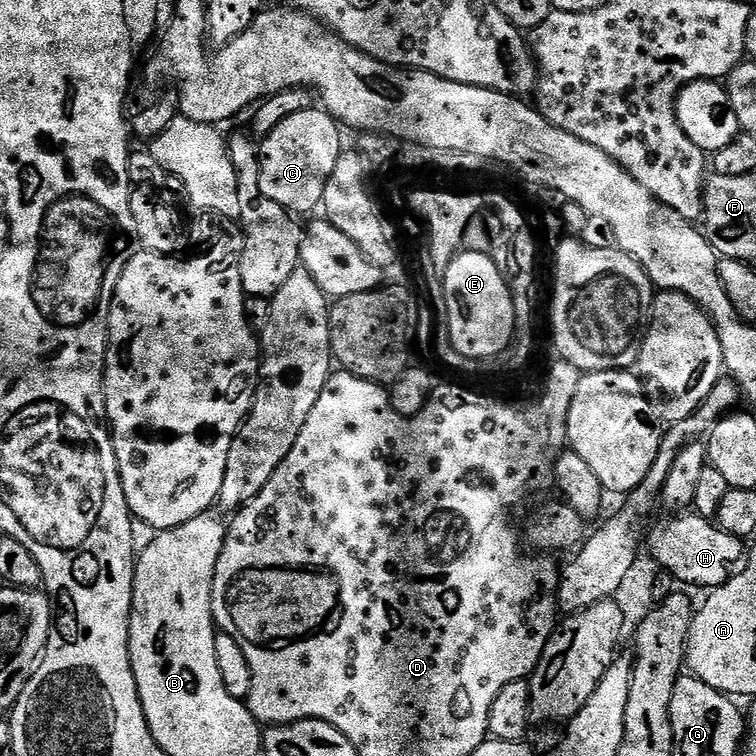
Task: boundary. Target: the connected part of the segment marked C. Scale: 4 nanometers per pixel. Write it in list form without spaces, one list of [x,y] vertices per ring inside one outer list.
[[[320,106],[290,114],[286,122],[274,126],[272,133],[258,144],[262,194],[266,194],[270,202],[278,202],[289,214],[319,209],[342,151],[340,132],[342,128],[336,117]]]

